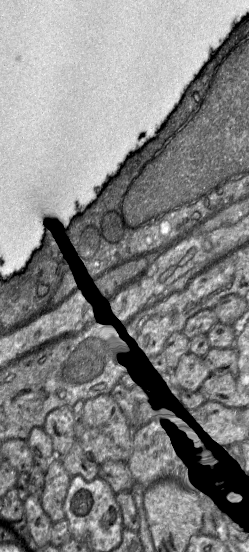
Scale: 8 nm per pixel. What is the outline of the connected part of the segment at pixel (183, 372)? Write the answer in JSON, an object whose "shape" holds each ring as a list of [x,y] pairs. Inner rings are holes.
{"shape":[[[187,353],[181,357],[174,369],[173,378],[181,390],[196,392],[211,375],[204,357]]]}

